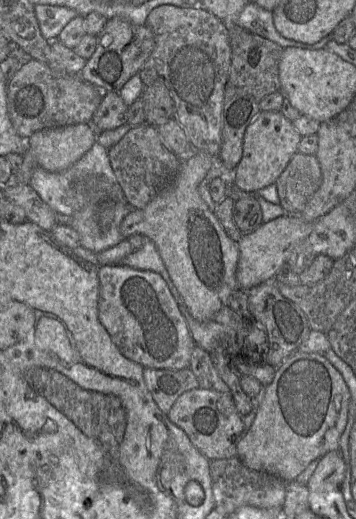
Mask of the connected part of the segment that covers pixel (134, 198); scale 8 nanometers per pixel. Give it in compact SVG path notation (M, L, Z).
M140 124L131 127L123 138L108 149L111 167L132 209L143 209L158 193L175 180L182 161L166 148L157 127Z

